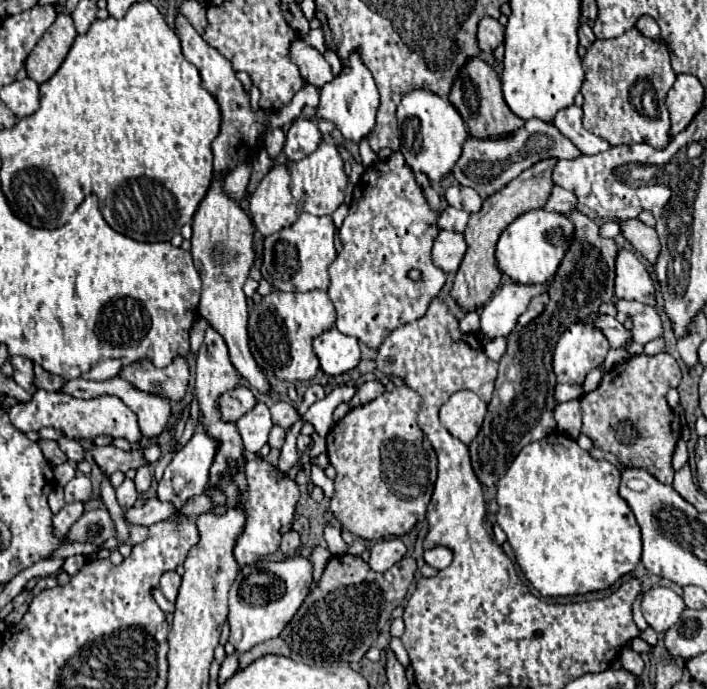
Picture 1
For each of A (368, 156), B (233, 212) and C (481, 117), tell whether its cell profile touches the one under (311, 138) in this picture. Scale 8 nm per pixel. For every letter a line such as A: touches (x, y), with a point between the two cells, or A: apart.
A: apart
B: apart
C: apart

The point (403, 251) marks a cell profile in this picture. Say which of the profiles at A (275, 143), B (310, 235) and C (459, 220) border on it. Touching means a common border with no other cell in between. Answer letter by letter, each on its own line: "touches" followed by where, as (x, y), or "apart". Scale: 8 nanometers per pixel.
A: apart
B: touches (329, 268)
C: touches (436, 222)

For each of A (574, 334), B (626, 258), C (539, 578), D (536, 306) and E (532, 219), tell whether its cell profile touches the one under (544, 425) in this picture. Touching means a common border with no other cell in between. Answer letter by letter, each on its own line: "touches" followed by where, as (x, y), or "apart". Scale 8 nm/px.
A: touches (556, 345)
B: touches (614, 273)
C: touches (520, 451)
D: touches (540, 313)
E: touches (566, 249)

